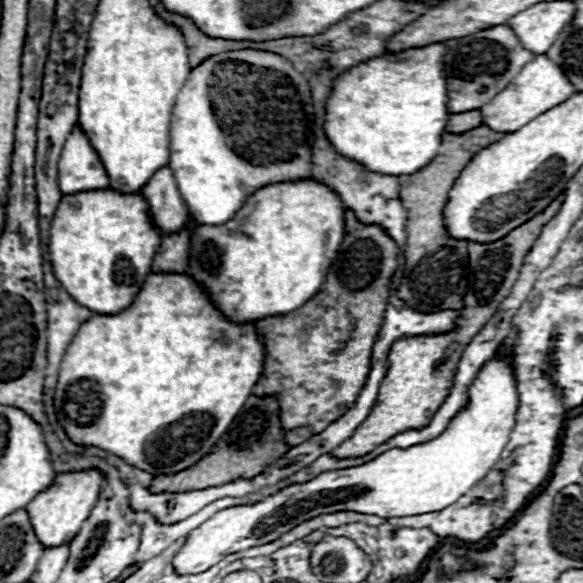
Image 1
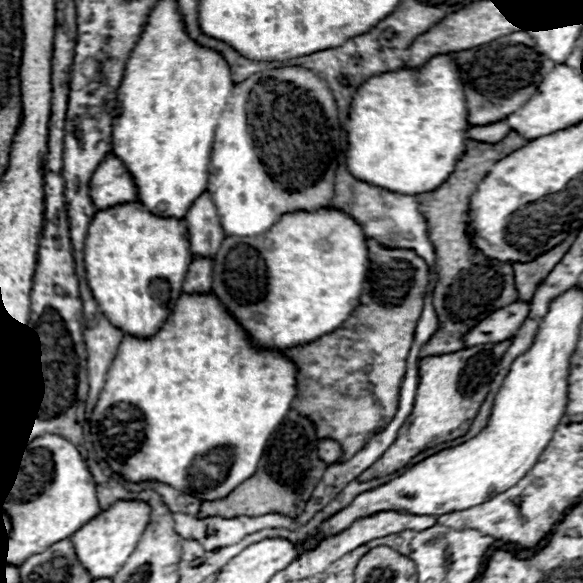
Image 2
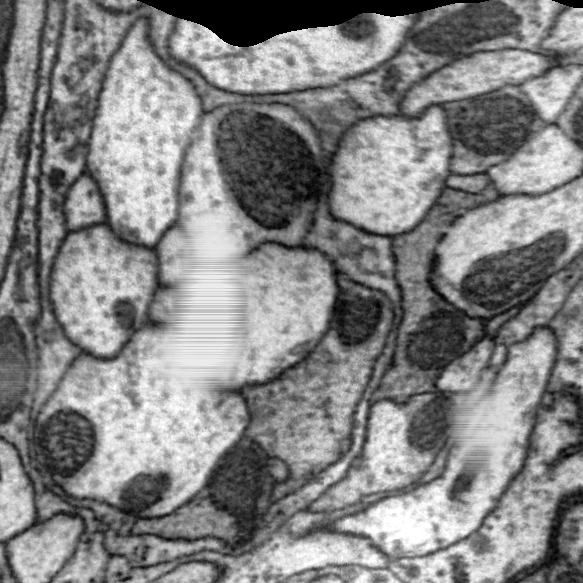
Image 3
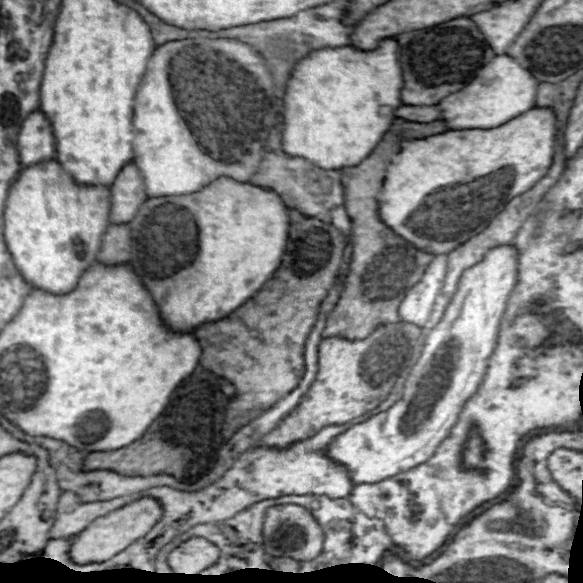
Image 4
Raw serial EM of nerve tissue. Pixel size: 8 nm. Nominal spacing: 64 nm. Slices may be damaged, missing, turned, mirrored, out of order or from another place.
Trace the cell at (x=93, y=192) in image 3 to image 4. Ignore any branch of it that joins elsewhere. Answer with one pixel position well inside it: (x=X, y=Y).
(x=36, y=139)

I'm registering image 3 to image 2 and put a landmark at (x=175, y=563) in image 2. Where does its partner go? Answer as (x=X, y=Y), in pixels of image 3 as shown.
(x=107, y=574)

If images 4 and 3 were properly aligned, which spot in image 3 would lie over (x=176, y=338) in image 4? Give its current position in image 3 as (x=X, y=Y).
(x=218, y=408)

